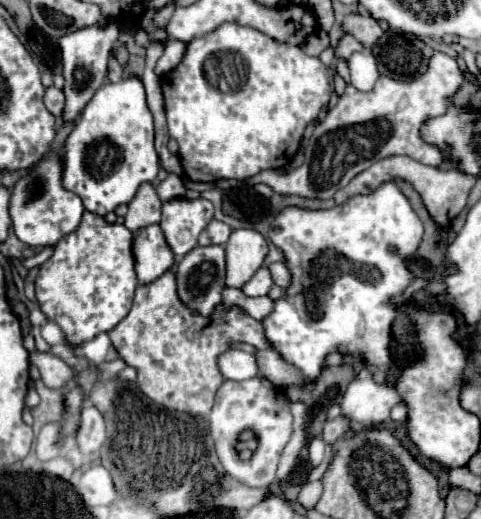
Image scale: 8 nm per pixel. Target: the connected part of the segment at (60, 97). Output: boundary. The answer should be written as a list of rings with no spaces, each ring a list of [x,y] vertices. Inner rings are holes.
[[[54,86],[46,88],[44,104],[46,104],[46,108],[48,108],[56,118],[60,118],[60,112],[64,112],[64,92],[58,90],[58,88],[54,88]]]

